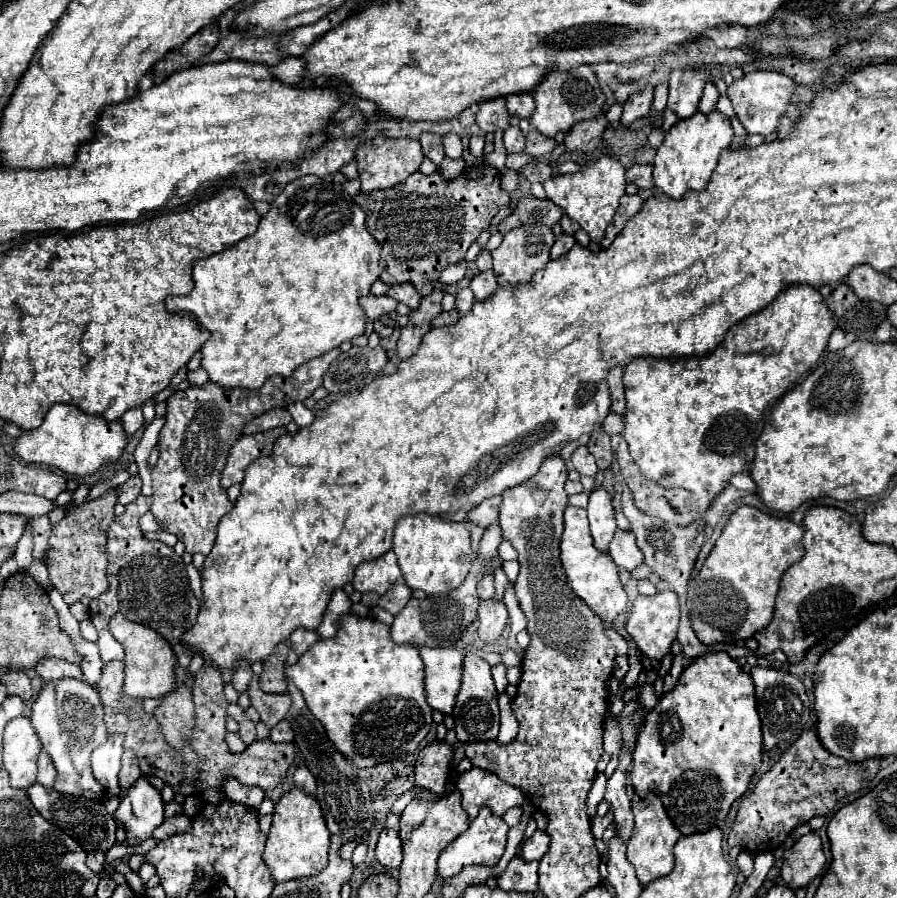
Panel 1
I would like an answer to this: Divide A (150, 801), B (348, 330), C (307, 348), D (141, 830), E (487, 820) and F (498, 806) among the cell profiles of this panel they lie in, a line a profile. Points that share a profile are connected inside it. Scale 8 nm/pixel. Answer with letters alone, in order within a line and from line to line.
A D
B C
E
F

